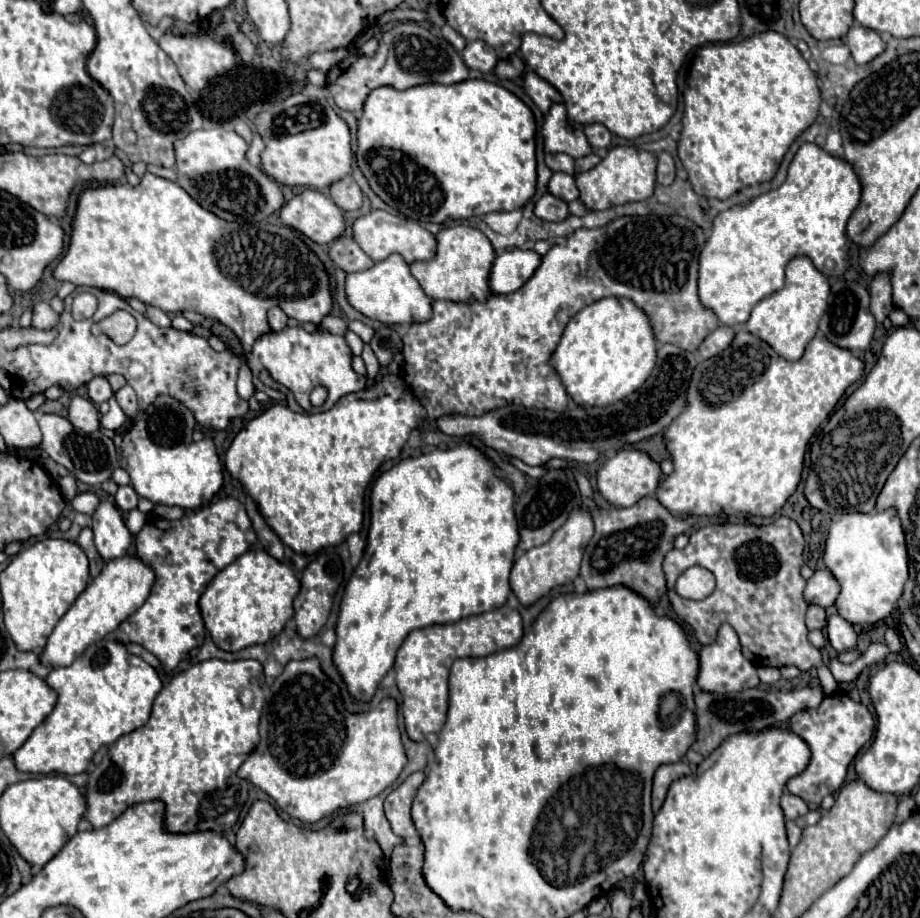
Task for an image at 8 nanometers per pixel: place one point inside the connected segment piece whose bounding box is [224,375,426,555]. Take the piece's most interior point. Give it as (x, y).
(307, 473)

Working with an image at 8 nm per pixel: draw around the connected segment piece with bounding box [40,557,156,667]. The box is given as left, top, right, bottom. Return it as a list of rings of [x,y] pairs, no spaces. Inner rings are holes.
[[[120,557],[120,561],[108,561],[102,573],[88,583],[88,587],[72,603],[66,615],[58,621],[58,625],[48,637],[46,647],[40,653],[40,663],[46,667],[72,665],[72,661],[80,657],[80,653],[88,645],[104,639],[124,619],[128,619],[132,613],[136,613],[136,609],[140,609],[140,605],[148,599],[154,579],[156,577],[152,577],[152,569],[148,569],[148,565],[140,565],[136,557]]]

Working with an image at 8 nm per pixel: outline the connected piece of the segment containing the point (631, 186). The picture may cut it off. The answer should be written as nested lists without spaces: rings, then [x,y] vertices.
[[[620,145],[614,147],[600,161],[600,165],[596,165],[596,169],[590,169],[588,173],[576,175],[576,185],[580,189],[580,201],[584,201],[586,207],[594,209],[594,211],[610,209],[610,207],[616,207],[616,205],[630,203],[630,201],[644,201],[654,193],[654,185],[656,185],[656,155],[650,153],[650,151],[636,149],[634,146]]]

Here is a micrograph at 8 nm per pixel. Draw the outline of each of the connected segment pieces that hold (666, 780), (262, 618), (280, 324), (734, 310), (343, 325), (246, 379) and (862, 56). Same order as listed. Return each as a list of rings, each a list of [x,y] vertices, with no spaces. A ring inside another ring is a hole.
[[[684,761],[672,763],[672,765],[660,765],[660,769],[654,773],[654,787],[652,787],[652,811],[658,813],[660,805],[664,803],[666,791],[672,781],[690,775],[690,767]]]
[[[254,547],[248,553],[240,555],[234,563],[224,567],[210,581],[210,585],[206,587],[206,591],[202,593],[198,603],[200,603],[204,627],[208,629],[216,647],[224,649],[224,651],[240,651],[250,645],[262,645],[262,643],[270,641],[272,637],[276,637],[276,633],[280,633],[280,629],[284,629],[286,621],[294,615],[292,601],[298,591],[300,591],[300,583],[294,575],[292,567],[276,561],[274,557],[268,557],[268,553],[264,553],[262,547]]]
[[[270,309],[268,311],[268,323],[272,331],[284,331],[288,325],[288,317],[282,309]]]
[[[804,143],[794,155],[786,181],[766,195],[760,195],[752,201],[740,203],[722,211],[712,221],[712,231],[708,241],[700,251],[698,261],[698,297],[700,303],[710,309],[720,323],[736,325],[746,323],[752,307],[764,297],[780,291],[784,287],[784,269],[792,257],[810,257],[814,267],[824,275],[840,275],[846,271],[848,239],[846,239],[846,221],[860,203],[860,181],[844,159],[828,155],[814,143]],[[826,259],[836,263],[834,271],[824,267]]]
[[[328,315],[320,327],[324,327],[326,331],[330,331],[334,335],[346,335],[346,331],[348,331],[348,323],[340,317],[334,317],[334,315]]]
[[[242,365],[240,373],[238,373],[238,395],[242,399],[250,399],[254,395],[254,385],[252,385],[252,373],[246,365]]]
[[[858,23],[848,31],[844,41],[850,47],[852,57],[858,65],[870,63],[872,59],[876,59],[886,49],[886,43],[882,41],[882,37],[876,31],[862,27]]]

